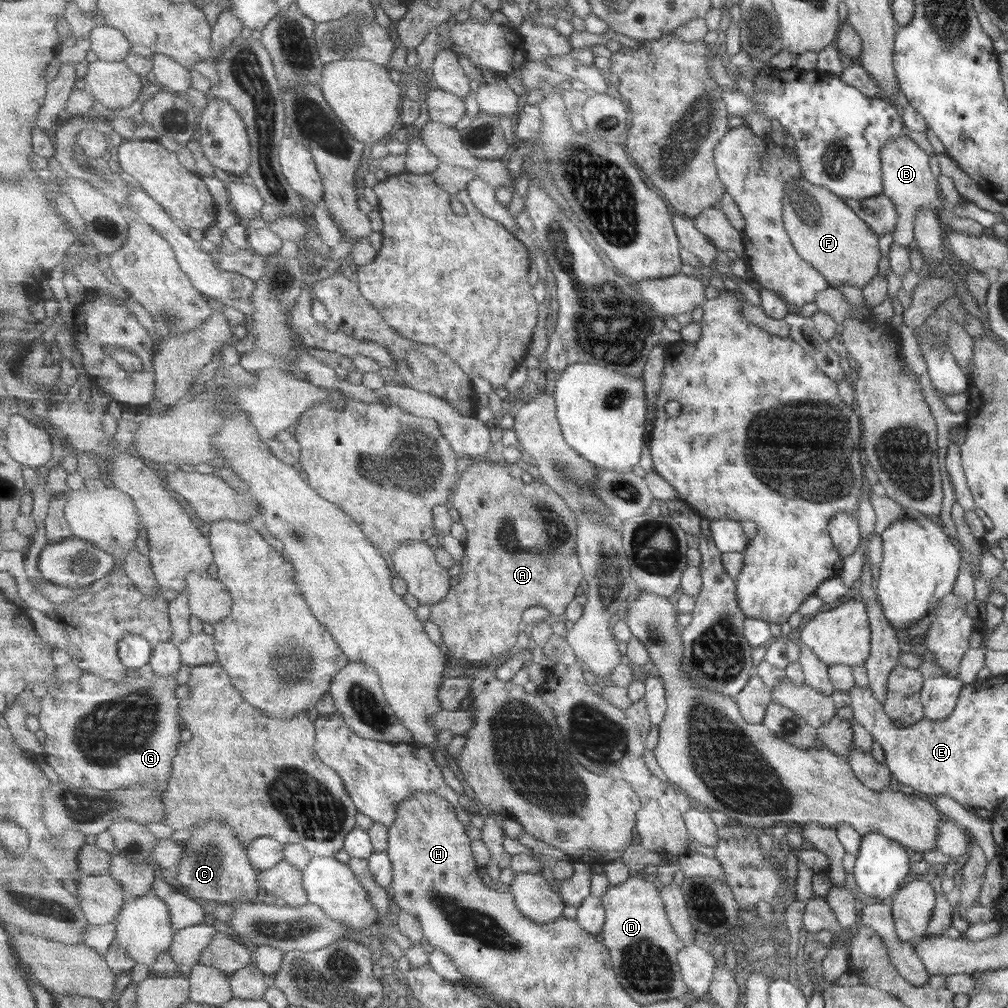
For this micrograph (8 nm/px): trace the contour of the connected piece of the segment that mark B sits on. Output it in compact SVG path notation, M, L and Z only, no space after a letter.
M904 131L900 136L889 141L889 143L885 143L879 149L879 164L882 194L893 203L897 215L897 222L892 230L893 243L914 248L916 242L913 238L913 219L916 210L920 206L933 210L940 207L941 194L935 187L937 186L936 177L929 171L928 155L919 149Z

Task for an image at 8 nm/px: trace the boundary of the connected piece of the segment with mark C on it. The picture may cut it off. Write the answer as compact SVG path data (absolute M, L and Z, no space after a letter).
M211 820L211 824L201 824L197 830L193 830L193 836L183 841L183 844L184 857L170 875L181 889L209 902L228 905L257 900L259 872L232 826L220 820Z

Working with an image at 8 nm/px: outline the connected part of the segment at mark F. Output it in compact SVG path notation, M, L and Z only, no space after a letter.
M802 177L784 183L782 223L795 252L828 282L830 287L848 284L861 290L877 272L879 248L877 235L836 194L815 186Z

